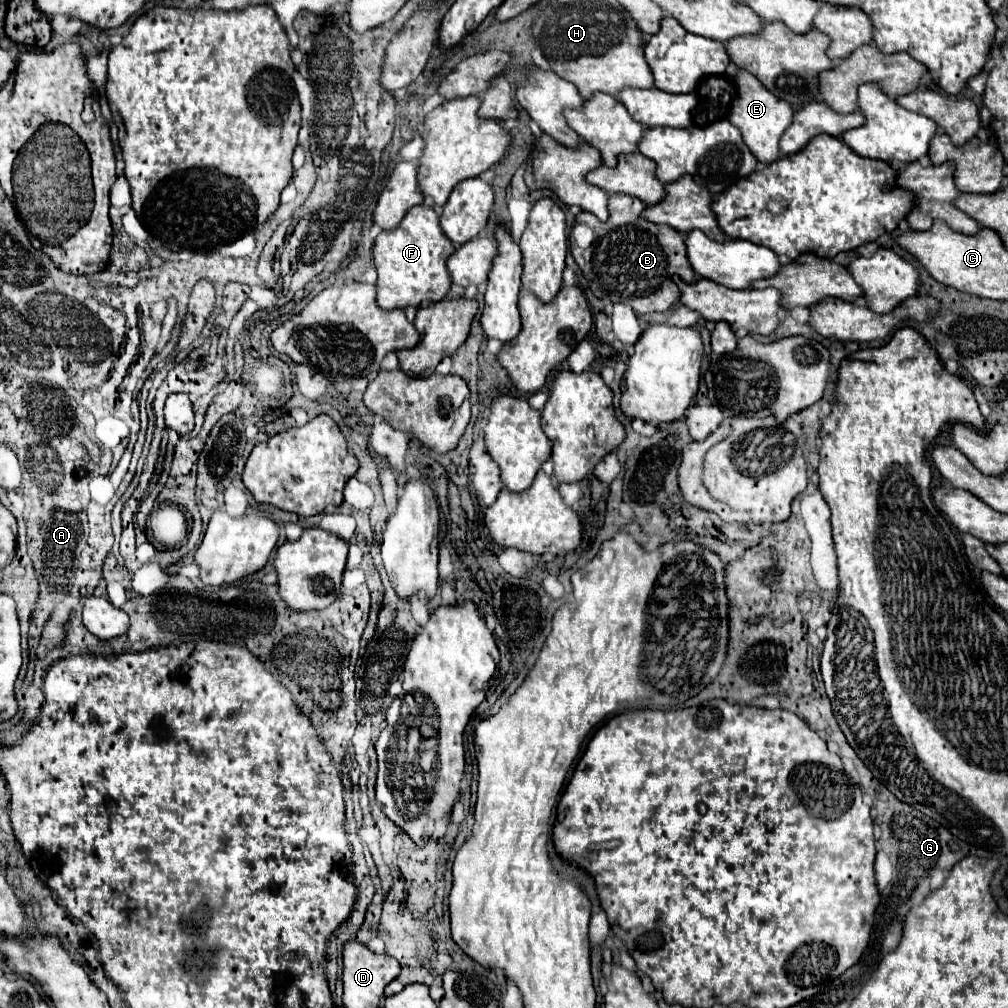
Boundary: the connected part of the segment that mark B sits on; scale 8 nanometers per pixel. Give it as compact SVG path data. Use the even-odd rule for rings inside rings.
M613 194L609 198L611 216L607 222L601 222L589 212L581 212L575 222L587 224L591 230L591 244L585 248L579 246L575 242L575 232L571 232L571 254L583 270L595 296L607 298L615 304L627 304L637 314L667 312L671 306L681 302L681 290L671 276L679 276L683 282L693 284L697 282L697 274L689 268L689 260L685 256L685 236L669 226L659 226L645 220L641 216L643 208L645 202L639 202L637 198Z

